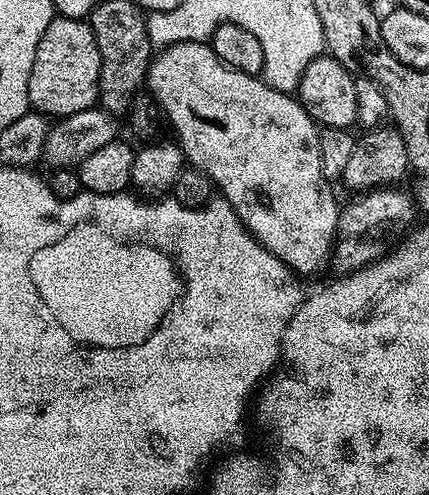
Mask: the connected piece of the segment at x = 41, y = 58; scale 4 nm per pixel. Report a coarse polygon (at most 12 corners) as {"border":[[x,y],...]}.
{"border":[[57,15],[38,42],[28,103],[48,118],[97,107],[87,19]]}

